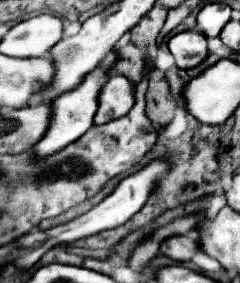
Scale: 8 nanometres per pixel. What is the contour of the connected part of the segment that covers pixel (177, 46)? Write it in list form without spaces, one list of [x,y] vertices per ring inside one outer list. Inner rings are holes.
[[[195,30],[175,34],[169,40],[169,50],[175,56],[175,64],[179,68],[195,68],[209,54],[207,36],[201,36],[201,32],[195,32]]]

